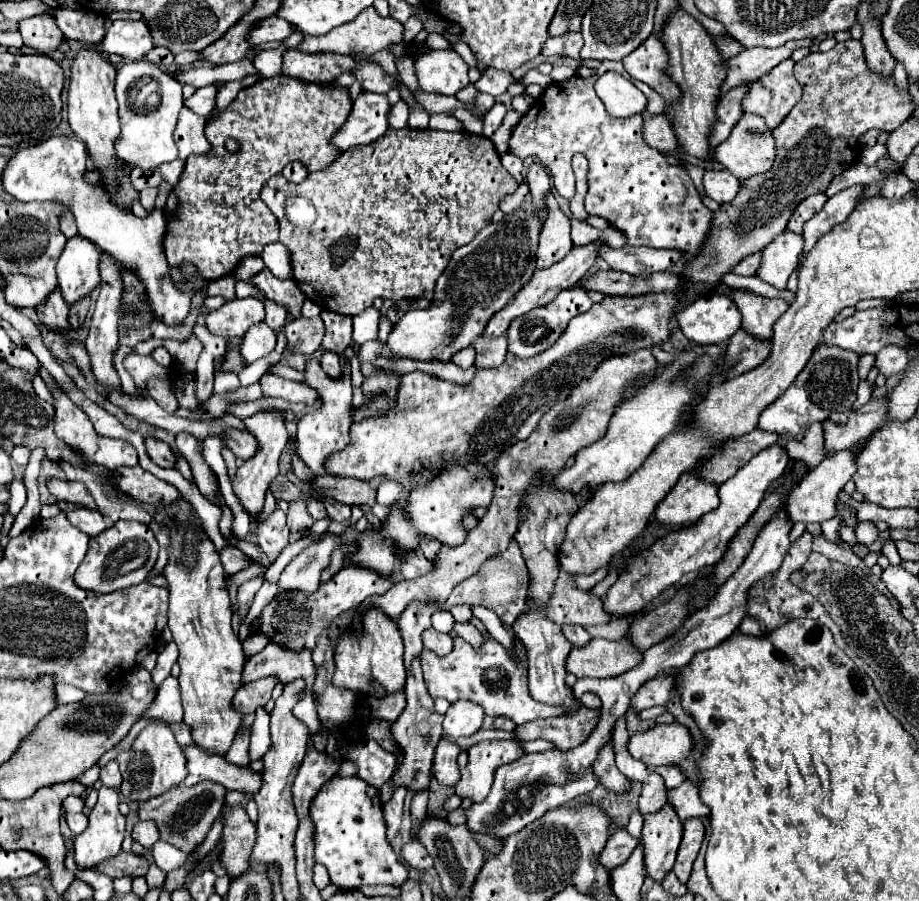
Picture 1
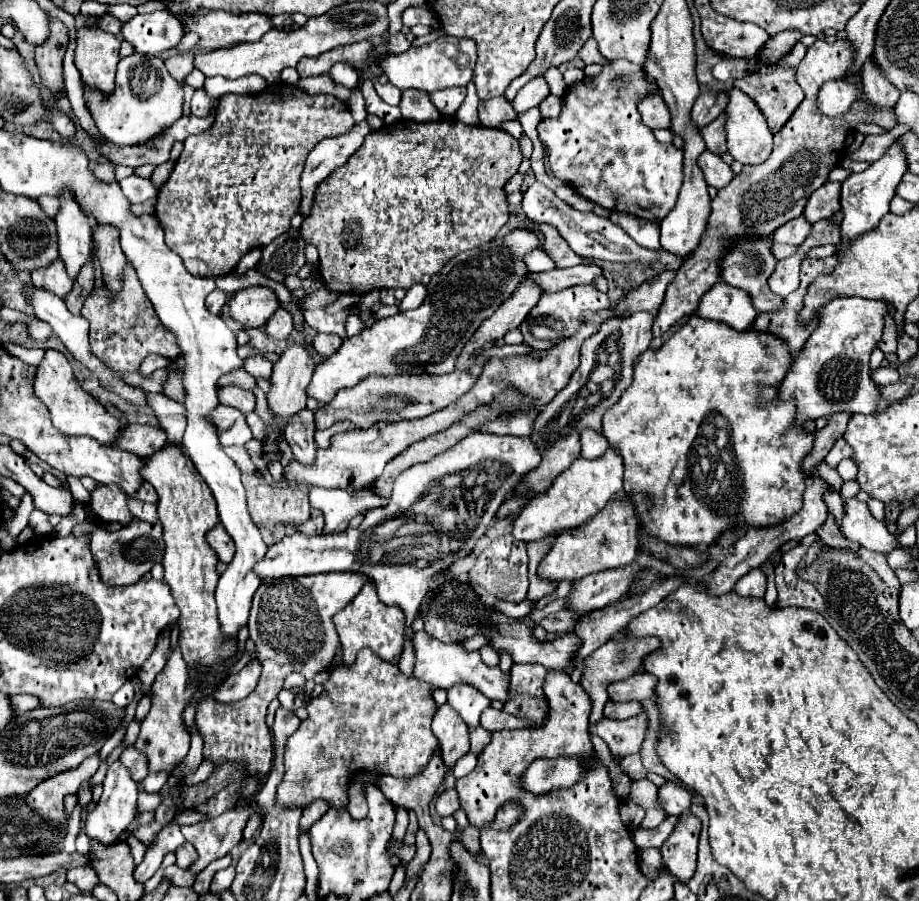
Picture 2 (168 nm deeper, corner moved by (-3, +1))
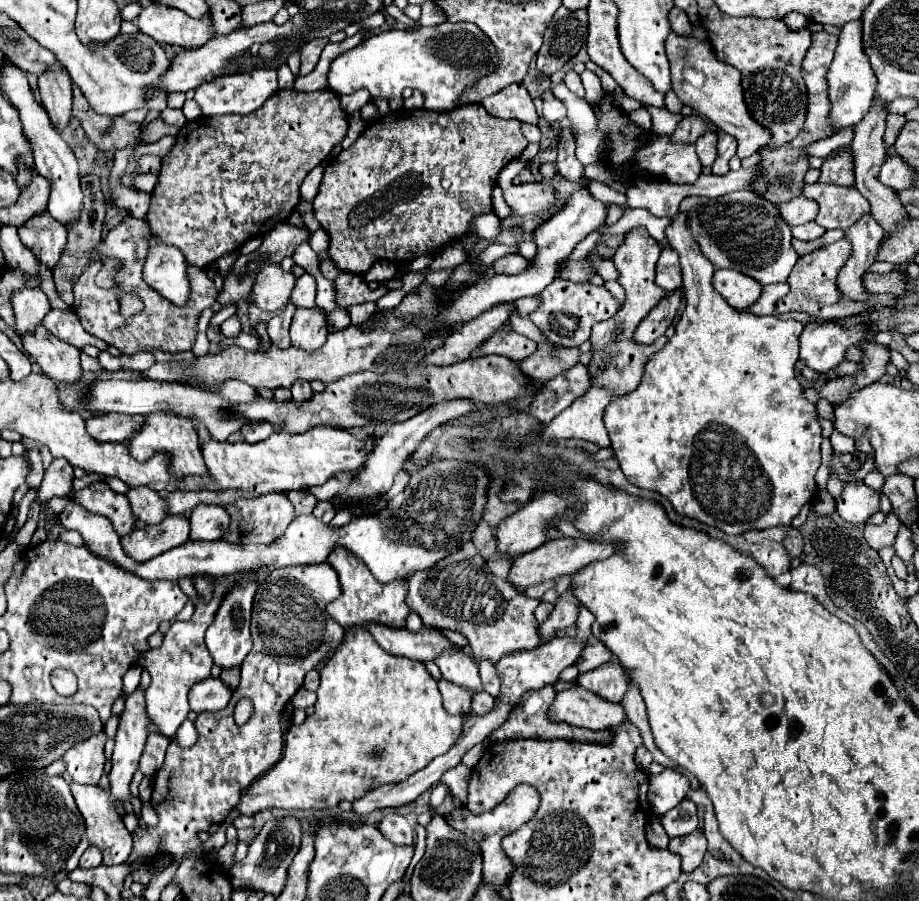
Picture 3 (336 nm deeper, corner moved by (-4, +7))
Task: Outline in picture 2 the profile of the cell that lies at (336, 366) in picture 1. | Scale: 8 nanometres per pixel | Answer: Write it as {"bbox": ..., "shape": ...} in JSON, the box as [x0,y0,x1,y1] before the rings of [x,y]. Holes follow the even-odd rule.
{"bbox":[312,334,342,356],"shape":[[[316,334],[316,338],[312,340],[312,346],[320,356],[330,356],[338,350],[338,346],[342,346],[342,340],[334,334]]]}

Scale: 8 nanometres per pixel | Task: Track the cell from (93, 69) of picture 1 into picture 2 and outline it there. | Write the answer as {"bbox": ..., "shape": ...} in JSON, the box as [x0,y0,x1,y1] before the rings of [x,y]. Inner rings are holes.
{"bbox":[74,26,120,96],"shape":[[[84,26],[78,32],[74,64],[84,88],[94,88],[102,92],[102,96],[110,96],[114,92],[114,74],[120,60],[118,50],[120,40],[114,34],[96,26]]]}

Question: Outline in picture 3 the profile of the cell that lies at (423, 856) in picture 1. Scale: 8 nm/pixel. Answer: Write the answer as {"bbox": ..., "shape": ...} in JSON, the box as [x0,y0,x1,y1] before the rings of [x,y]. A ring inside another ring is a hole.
{"bbox":[377,812,413,846],"shape":[[[395,812],[387,814],[387,816],[379,822],[377,828],[381,830],[381,834],[383,834],[385,838],[389,838],[389,840],[395,842],[395,844],[407,844],[407,846],[413,844],[413,828],[411,828],[411,824],[407,822],[407,818],[401,816],[401,814],[395,814]]]}

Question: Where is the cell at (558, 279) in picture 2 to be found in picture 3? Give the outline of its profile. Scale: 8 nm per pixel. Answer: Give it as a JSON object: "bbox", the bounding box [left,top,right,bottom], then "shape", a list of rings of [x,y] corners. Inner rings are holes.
{"bbox":[493,254,527,274],"shape":[[[507,254],[503,258],[497,258],[493,262],[493,270],[497,274],[519,274],[527,268],[527,260],[521,258],[519,254]]]}

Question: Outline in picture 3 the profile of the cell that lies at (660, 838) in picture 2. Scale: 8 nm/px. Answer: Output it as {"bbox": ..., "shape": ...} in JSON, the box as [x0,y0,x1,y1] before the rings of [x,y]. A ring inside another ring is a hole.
{"bbox":[663,800,699,838],"shape":[[[683,800],[679,806],[675,806],[673,810],[669,810],[663,816],[663,828],[667,830],[667,834],[671,838],[675,836],[685,836],[695,832],[699,826],[699,818],[697,818],[697,806],[691,800]]]}

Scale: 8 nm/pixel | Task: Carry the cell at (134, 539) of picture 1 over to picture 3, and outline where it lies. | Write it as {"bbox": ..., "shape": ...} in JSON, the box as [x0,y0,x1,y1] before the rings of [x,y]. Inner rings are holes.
{"bbox":[123,516,189,562],"shape":[[[167,516],[161,524],[145,526],[123,536],[123,550],[137,562],[147,562],[189,540],[189,520],[183,516]]]}

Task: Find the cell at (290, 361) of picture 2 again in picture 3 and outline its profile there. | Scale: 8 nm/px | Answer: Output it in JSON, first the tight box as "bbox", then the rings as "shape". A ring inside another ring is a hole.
{"bbox":[291,308,327,352],"shape":[[[297,308],[291,322],[291,346],[313,352],[325,344],[327,334],[327,314],[323,314],[323,308]]]}

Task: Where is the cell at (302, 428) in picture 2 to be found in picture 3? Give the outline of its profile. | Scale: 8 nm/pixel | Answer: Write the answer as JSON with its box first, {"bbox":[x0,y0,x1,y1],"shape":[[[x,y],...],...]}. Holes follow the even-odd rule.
{"bbox":[291,380,313,402],"shape":[[[299,380],[299,382],[295,382],[295,386],[291,386],[291,394],[293,394],[293,398],[297,400],[297,402],[303,402],[303,400],[309,400],[311,398],[311,394],[313,394],[313,390],[311,390],[311,386],[309,386],[309,382],[305,380]]]}

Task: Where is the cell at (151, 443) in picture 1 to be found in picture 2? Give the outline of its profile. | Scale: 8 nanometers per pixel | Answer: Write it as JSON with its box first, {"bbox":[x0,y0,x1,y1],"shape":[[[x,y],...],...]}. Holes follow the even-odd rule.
{"bbox":[116,424,166,458],"shape":[[[128,424],[120,428],[120,438],[116,440],[120,450],[128,450],[138,454],[140,458],[150,458],[150,454],[162,450],[166,446],[166,434],[160,426],[144,426],[144,424]]]}

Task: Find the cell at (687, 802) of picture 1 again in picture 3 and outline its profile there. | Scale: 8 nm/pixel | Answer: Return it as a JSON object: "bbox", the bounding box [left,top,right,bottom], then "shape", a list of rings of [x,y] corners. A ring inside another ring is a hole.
{"bbox":[649,768,689,814],"shape":[[[665,768],[661,774],[651,776],[649,782],[649,802],[653,806],[655,814],[665,814],[671,808],[675,808],[689,790],[689,780],[685,774]]]}

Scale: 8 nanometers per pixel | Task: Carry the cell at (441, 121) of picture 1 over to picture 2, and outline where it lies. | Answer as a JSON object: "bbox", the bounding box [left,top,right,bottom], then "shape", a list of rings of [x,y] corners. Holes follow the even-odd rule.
{"bbox":[430,88,466,120],"shape":[[[450,88],[448,94],[440,94],[440,92],[434,92],[430,94],[432,102],[438,106],[438,110],[446,116],[442,116],[442,120],[450,120],[454,118],[456,110],[460,108],[460,104],[464,102],[464,96],[466,96],[466,88]]]}

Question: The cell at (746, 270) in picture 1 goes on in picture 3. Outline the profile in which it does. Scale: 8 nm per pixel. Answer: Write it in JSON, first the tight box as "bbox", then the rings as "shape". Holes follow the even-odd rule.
{"bbox":[793,220,825,240],"shape":[[[815,220],[811,224],[803,224],[803,226],[795,226],[793,228],[793,236],[799,240],[817,240],[825,234],[825,228],[819,226]]]}

